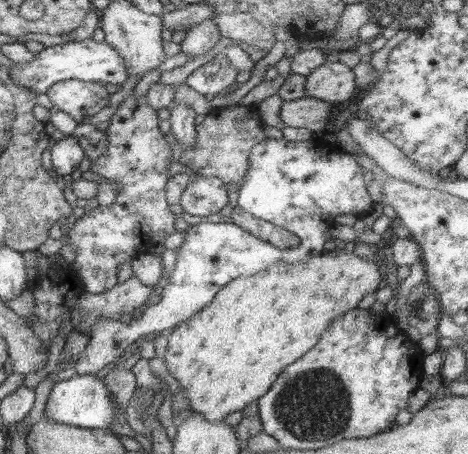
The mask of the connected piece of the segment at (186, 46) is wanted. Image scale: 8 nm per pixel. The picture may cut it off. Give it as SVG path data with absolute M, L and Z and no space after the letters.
M206 19L187 30L181 42L181 51L198 58L212 49L220 37L221 32L213 19Z

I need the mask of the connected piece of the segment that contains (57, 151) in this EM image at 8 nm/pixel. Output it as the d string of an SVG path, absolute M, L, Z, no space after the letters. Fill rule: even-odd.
M65 136L56 141L50 148L50 158L53 164L53 170L56 174L64 176L72 174L79 168L82 158L84 158L84 149L78 144L74 137Z

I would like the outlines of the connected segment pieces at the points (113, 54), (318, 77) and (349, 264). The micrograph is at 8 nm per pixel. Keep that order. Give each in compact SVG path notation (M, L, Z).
M92 38L68 42L63 45L44 47L27 63L15 63L7 68L14 84L30 89L35 95L44 94L53 85L63 80L82 80L84 82L116 84L121 86L127 79L127 66L123 56L107 41L96 43Z
M326 61L305 78L305 94L332 104L349 101L356 92L355 74L342 62Z
M325 251L320 256L310 257L307 262L298 262L296 264L286 264L285 262L276 263L258 274L240 276L225 284L222 290L216 294L214 300L206 305L202 311L196 313L194 316L190 316L188 321L180 324L176 329L167 334L169 342L164 358L166 369L168 369L170 376L174 377L180 383L181 392L190 401L190 410L202 414L206 420L212 423L224 421L230 412L243 410L250 403L256 402L261 396L264 396L264 394L270 391L272 384L280 376L282 370L285 370L296 360L299 360L300 356L304 356L304 354L308 353L318 344L318 340L321 340L322 334L326 331L330 322L342 318L349 311L358 309L364 296L378 291L380 284L382 284L382 272L380 272L380 263L378 261L364 260L354 253L345 253L344 251L340 255L333 255L331 251Z

